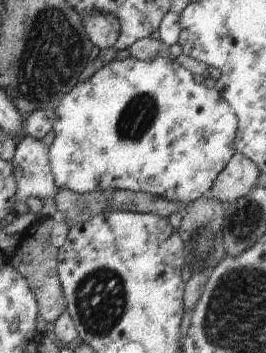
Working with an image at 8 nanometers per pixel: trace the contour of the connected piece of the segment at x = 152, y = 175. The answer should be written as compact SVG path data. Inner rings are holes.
M171 55L155 56L152 60L130 57L119 62L113 59L87 82L78 83L65 94L54 114L55 140L48 148L48 158L59 191L86 194L123 190L192 203L206 196L236 154L238 120L231 106L214 88L197 84L194 75Z

